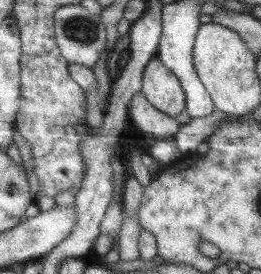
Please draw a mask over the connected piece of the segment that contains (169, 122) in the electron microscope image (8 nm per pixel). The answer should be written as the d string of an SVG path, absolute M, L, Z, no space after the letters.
M141 92L134 93L127 112L137 129L152 134L156 140L171 140L178 131L179 124L174 118L154 109Z

